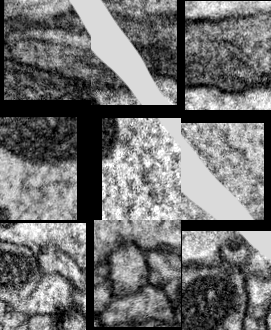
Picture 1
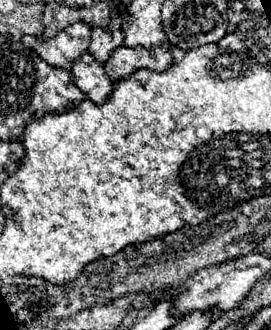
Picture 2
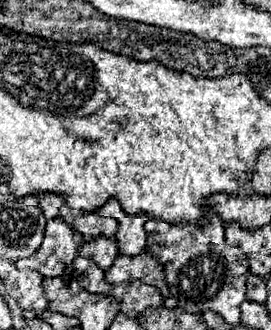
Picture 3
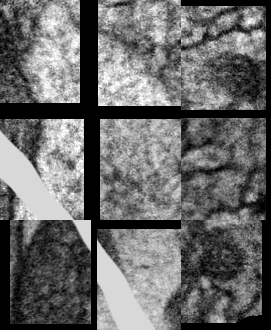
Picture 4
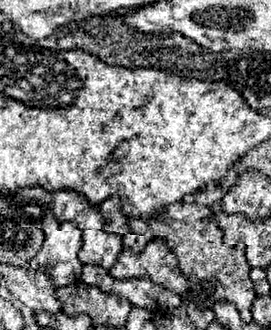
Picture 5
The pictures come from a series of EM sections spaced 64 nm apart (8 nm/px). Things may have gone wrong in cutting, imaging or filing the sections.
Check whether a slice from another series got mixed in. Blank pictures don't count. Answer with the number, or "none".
none

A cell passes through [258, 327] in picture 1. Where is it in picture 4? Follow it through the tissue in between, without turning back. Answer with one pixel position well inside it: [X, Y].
[221, 23]

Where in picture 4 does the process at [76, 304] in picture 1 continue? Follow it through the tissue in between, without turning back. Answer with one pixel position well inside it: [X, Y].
[230, 182]

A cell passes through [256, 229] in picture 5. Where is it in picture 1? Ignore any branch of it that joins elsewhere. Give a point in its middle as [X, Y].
[263, 294]

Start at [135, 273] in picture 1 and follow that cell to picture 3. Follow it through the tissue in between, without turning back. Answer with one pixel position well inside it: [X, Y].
[131, 239]

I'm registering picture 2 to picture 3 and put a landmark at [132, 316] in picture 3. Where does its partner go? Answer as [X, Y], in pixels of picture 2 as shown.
[48, 11]

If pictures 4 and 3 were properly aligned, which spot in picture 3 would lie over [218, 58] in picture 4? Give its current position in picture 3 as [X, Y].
[222, 269]

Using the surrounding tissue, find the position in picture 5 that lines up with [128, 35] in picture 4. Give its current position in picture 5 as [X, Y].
[242, 179]

